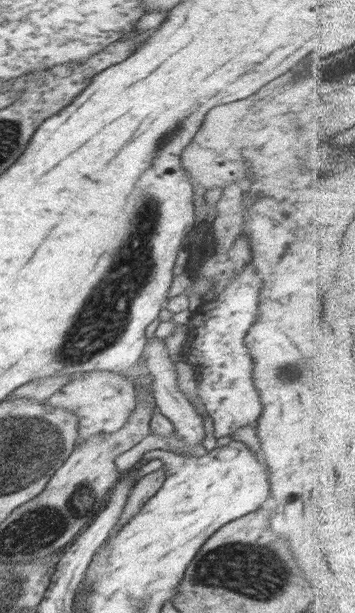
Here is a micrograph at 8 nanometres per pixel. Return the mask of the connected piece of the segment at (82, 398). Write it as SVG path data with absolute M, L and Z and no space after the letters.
M109 370L83 372L77 377L45 401L53 407L64 407L78 417L75 446L85 443L91 435L111 435L119 431L126 424L136 405L136 387L130 377Z

